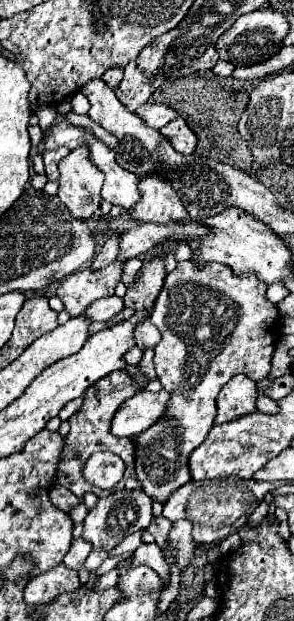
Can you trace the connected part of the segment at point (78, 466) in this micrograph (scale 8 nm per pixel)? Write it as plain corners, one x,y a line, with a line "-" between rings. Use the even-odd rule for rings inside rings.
116,370
114,374
98,380
94,386
90,386
90,390
86,390
82,408
68,420
70,422
70,432
66,436
66,446
62,450
60,464
56,468
56,480
54,480
56,484
68,488
78,498
82,498
86,492
94,492
96,496
104,498
112,490
134,490
134,488
140,488
138,486
138,478
134,478
134,442
132,442
132,438
114,438
110,434
110,418
114,416
114,410
118,410
118,406
122,402
126,402
126,398
130,398
136,390
138,390
136,382
124,370
-
100,450
108,450
112,454
118,454
124,460
124,464
126,464
126,472
122,476
122,482
118,482
112,490
100,490
100,488
92,486
90,482
86,482
84,476
82,476
82,468
84,468
86,460
90,458
90,454
100,452

